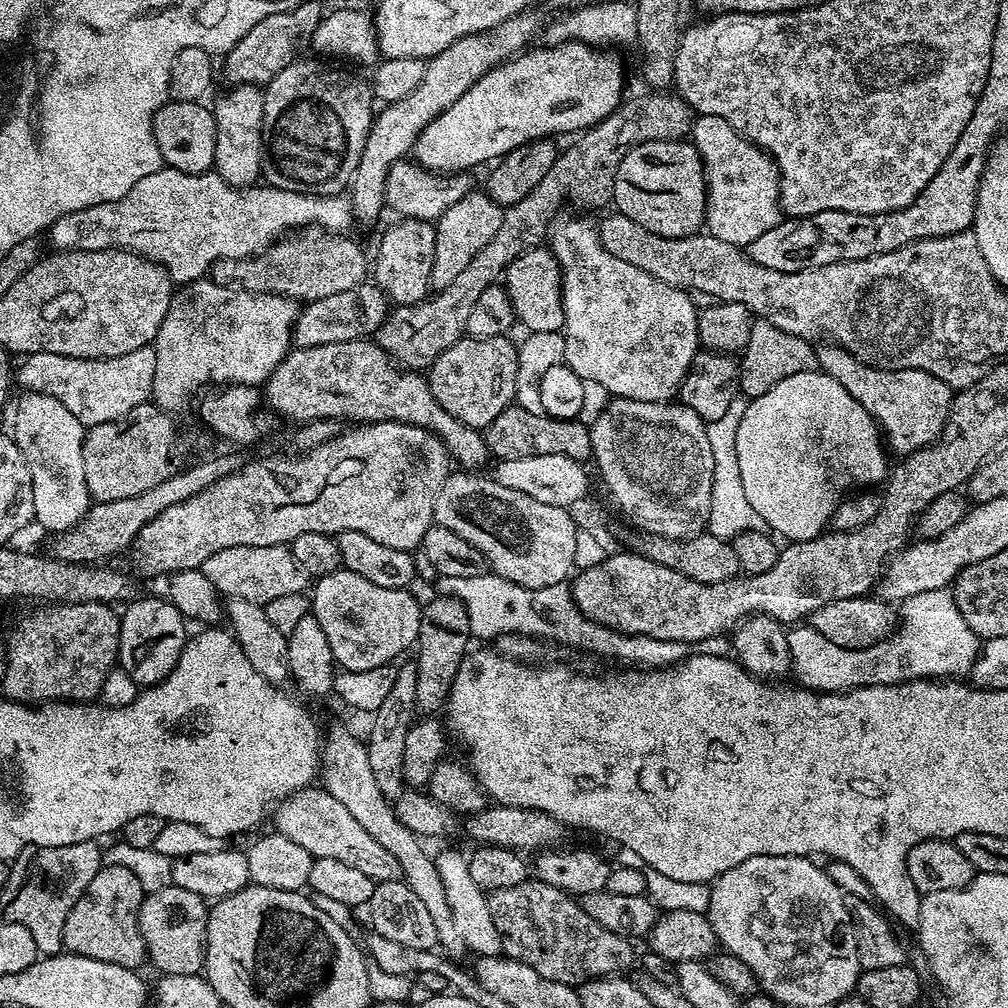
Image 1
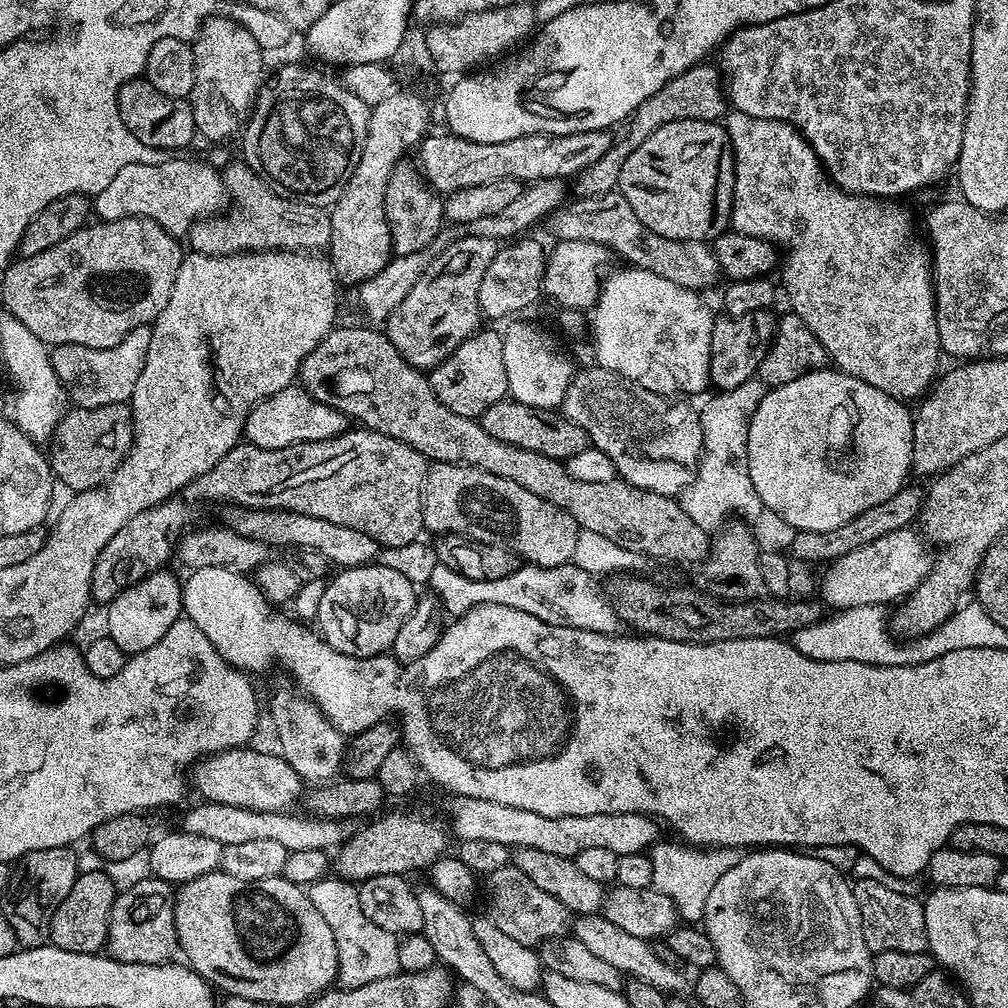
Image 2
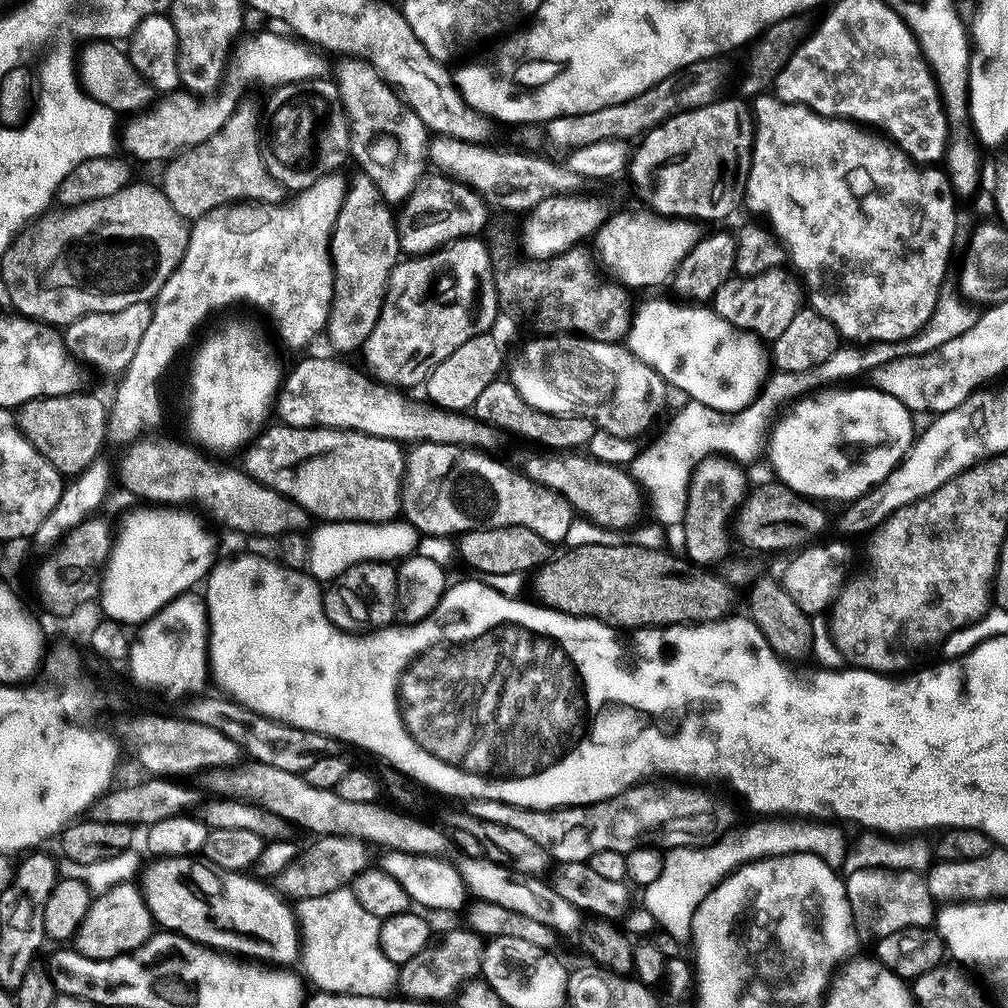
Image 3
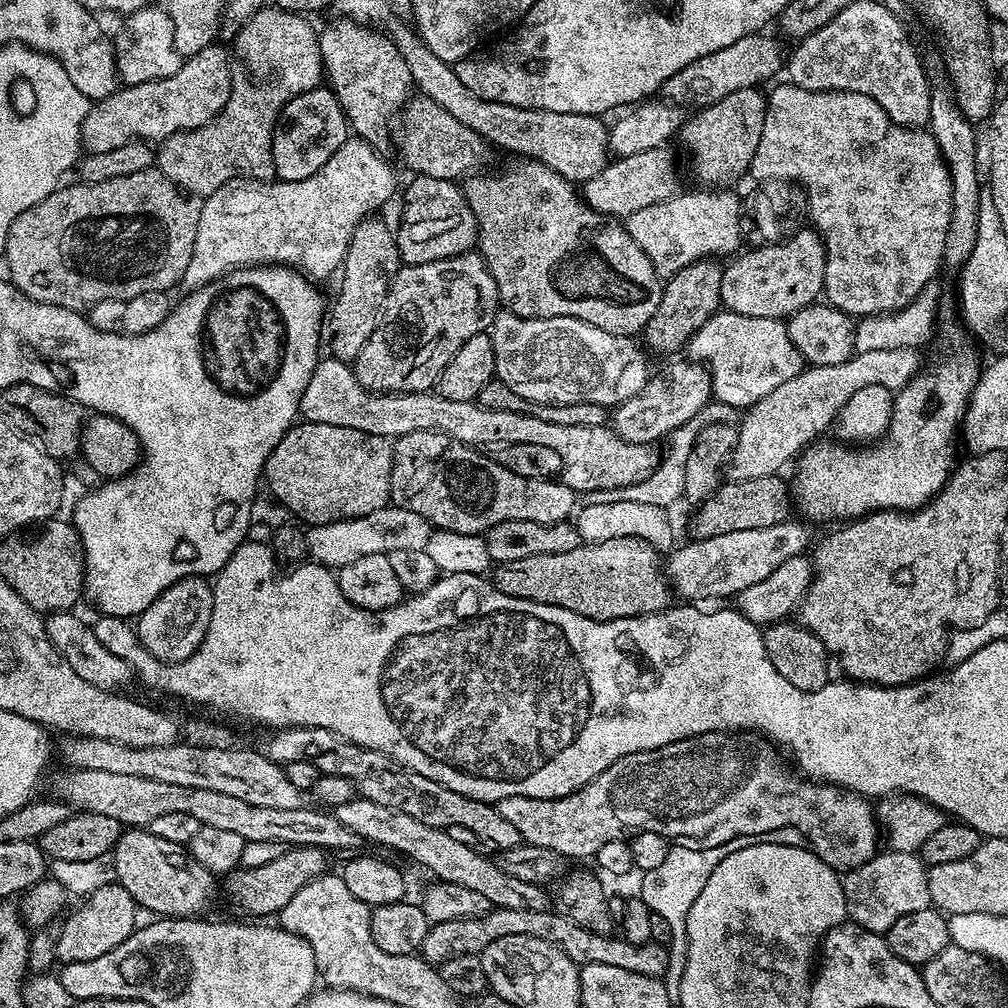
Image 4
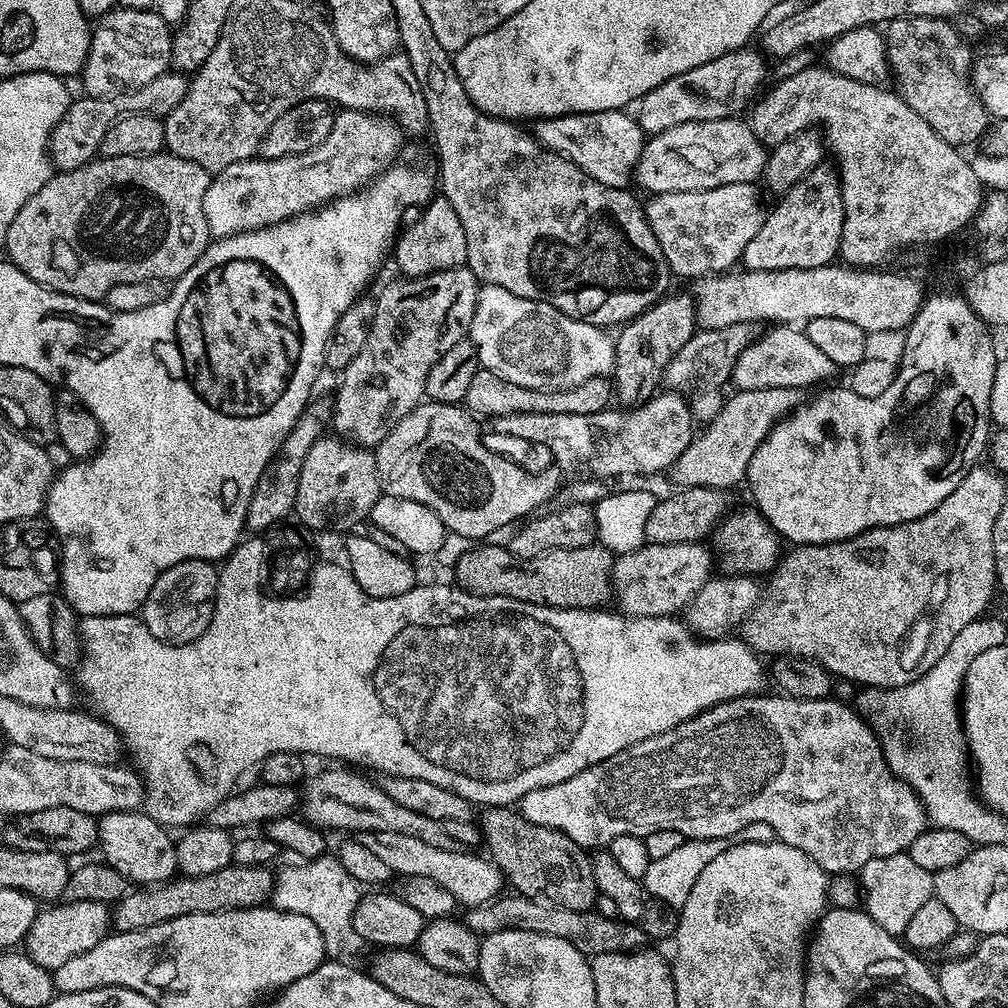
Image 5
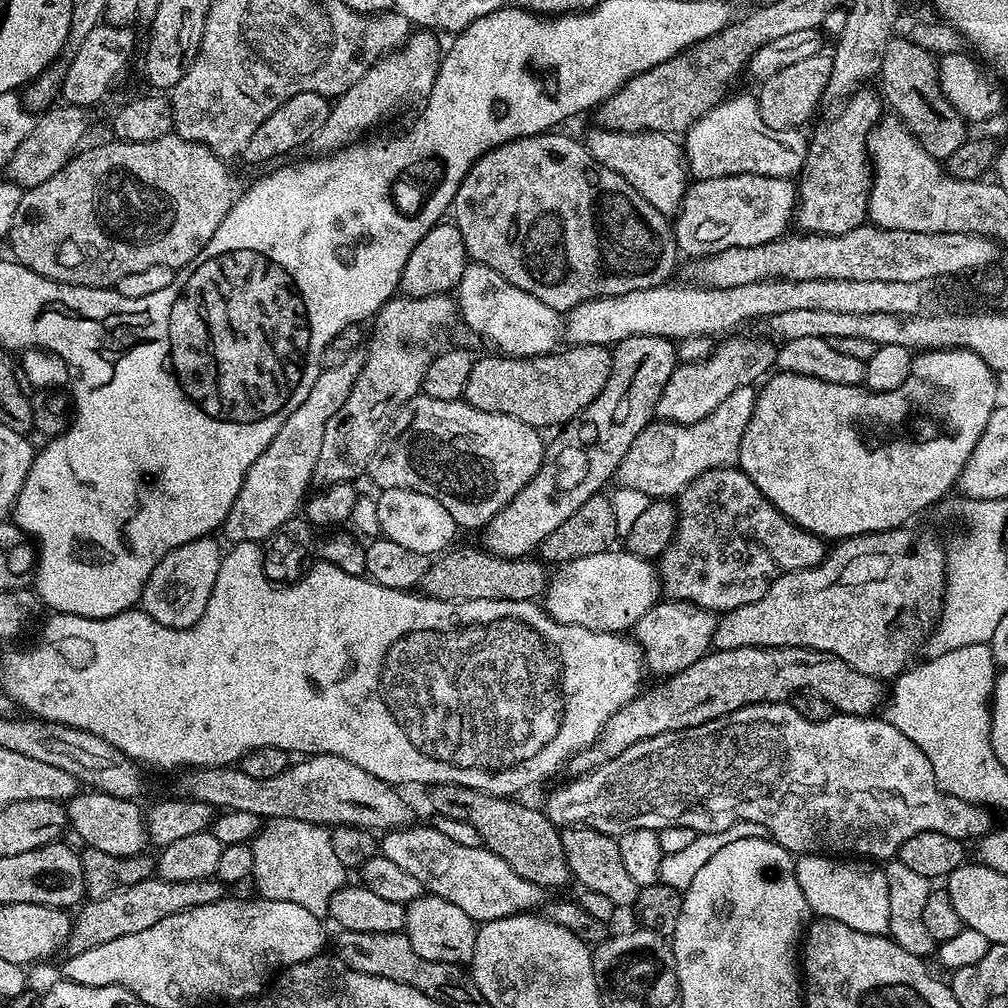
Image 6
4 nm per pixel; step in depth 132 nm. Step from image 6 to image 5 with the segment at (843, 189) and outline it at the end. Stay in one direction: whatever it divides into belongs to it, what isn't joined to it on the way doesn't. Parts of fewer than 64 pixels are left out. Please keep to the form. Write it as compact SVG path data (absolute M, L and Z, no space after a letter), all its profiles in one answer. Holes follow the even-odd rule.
M828 166L811 170L800 182L779 197L780 205L771 209L763 227L746 246L742 264L749 272L782 272L795 268L821 268L833 263L840 251L840 239L843 237L844 195L840 193L840 177Z

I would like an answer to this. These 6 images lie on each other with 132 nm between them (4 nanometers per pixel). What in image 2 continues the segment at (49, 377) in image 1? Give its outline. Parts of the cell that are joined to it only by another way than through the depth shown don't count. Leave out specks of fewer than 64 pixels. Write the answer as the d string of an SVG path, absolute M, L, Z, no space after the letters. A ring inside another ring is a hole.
M143 327L131 329L120 343L112 348L91 348L85 344L57 344L51 349L51 368L56 371L57 378L64 385L71 403L78 408L111 409L111 404L131 401L132 391L138 382L138 374L142 374L144 359L148 353L148 344L152 341L151 331Z

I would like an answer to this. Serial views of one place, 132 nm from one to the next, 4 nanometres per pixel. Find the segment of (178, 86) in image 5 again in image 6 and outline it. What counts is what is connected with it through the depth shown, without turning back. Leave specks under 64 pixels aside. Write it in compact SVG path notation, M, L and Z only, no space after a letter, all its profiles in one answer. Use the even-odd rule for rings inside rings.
M75 106L59 107L50 109L41 120L39 117L33 123L30 134L7 162L7 179L19 184L21 189L27 190L46 182L46 178L54 178L54 174L58 174L58 170L62 170L62 166L66 166L85 143L89 113Z

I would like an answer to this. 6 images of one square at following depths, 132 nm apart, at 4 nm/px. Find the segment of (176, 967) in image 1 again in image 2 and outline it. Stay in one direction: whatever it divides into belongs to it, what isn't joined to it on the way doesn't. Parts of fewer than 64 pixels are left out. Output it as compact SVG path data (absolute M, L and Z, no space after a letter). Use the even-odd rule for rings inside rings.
M149 878L135 885L133 896L117 895L109 916L106 952L123 964L167 964L178 952L174 888L166 880Z

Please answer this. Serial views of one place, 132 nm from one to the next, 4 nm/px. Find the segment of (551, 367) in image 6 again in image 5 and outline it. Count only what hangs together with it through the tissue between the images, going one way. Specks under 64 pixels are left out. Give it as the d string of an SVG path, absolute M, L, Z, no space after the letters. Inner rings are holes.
M480 368L468 380L468 389L463 403L469 413L477 417L488 416L495 418L519 412L557 412L558 414L590 415L592 412L601 412L608 405L612 396L613 385L607 375L589 378L581 385L565 388L559 391L540 391L538 389L524 389L514 382L498 378L486 368Z

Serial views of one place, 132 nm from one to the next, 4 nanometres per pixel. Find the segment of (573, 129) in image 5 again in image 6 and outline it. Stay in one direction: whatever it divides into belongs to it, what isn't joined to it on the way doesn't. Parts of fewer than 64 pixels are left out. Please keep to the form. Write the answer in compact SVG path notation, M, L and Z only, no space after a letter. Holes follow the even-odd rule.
M599 126L593 128L586 139L586 147L595 160L617 172L659 212L672 214L679 209L690 176L682 159L681 145L677 141L675 144L671 135L662 132L610 132Z

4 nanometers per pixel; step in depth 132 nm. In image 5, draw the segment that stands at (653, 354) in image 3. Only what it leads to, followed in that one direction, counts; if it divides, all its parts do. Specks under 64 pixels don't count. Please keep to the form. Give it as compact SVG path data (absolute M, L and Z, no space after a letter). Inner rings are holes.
M776 326L773 332L764 337L753 339L744 346L737 364L734 366L731 383L739 391L776 390L772 388L808 388L811 384L820 384L838 372L836 364L810 342L810 338L799 327Z

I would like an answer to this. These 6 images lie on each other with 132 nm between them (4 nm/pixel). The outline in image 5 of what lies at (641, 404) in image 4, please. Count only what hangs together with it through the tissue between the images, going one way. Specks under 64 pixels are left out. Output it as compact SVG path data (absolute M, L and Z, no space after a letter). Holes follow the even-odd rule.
M735 323L734 326L701 329L693 333L673 356L663 374L665 385L681 394L692 394L703 388L723 389L732 379L734 366L744 345L753 339L754 326L750 323Z

